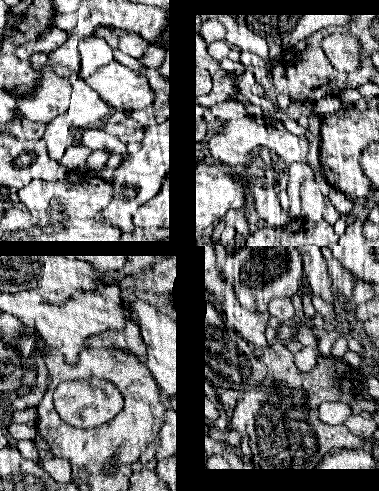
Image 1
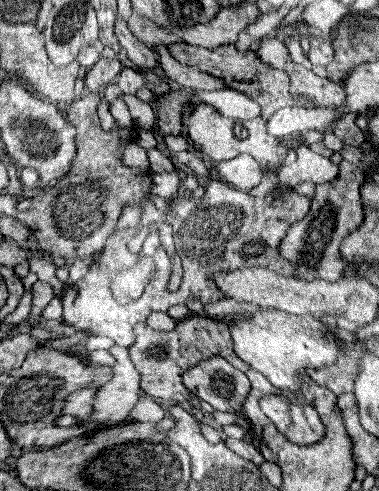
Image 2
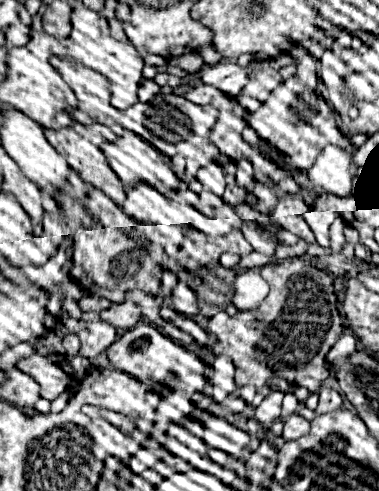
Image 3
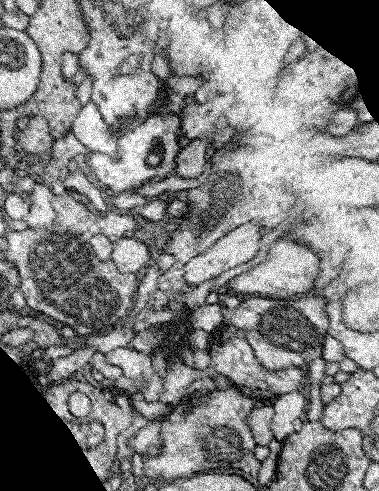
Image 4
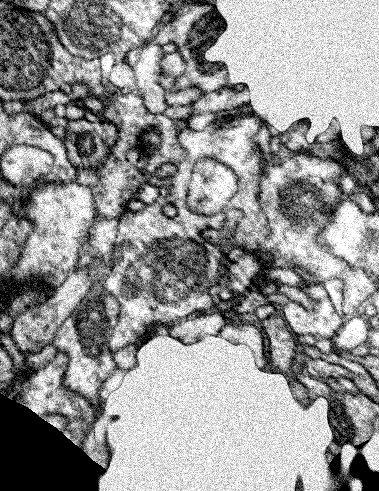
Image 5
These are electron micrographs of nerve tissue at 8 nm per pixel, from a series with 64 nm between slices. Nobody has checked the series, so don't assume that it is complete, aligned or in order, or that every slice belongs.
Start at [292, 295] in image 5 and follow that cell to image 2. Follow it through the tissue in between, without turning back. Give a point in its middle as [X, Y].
[119, 109]

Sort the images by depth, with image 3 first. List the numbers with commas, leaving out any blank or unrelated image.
3, 4, 1, 2, 5

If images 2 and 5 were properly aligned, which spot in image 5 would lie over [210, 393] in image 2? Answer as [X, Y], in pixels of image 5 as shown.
[91, 131]

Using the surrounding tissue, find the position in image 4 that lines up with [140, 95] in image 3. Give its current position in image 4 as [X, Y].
[328, 338]

